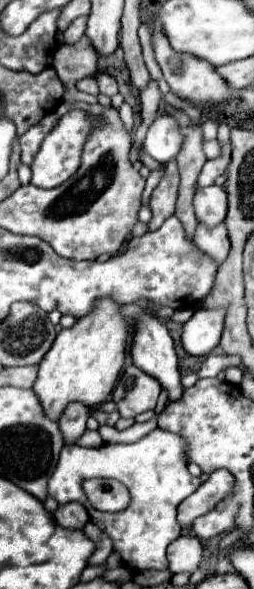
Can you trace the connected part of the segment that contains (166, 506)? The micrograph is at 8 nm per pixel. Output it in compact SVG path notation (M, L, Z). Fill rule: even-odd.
M154 429L152 433L148 433L146 437L142 437L140 441L136 443L104 443L96 449L86 449L86 447L78 447L78 445L72 445L72 447L64 447L62 455L60 455L60 461L48 481L48 493L50 497L54 497L60 505L64 503L82 503L90 515L90 521L92 523L98 523L102 527L102 531L112 539L114 543L114 551L122 557L122 563L132 569L134 573L138 571L144 571L144 569L168 569L168 561L166 561L166 547L176 541L176 537L180 537L182 529L176 521L176 509L178 505L188 497L192 495L198 487L200 487L200 479L198 477L192 477L188 473L188 457L186 457L186 443L180 435L176 433L170 433L170 431L164 431L164 429ZM90 477L110 477L110 479L118 479L120 483L124 483L130 491L130 505L128 509L124 511L118 511L118 513L104 513L104 511L98 511L94 509L84 491L82 491L82 481L84 479L90 479Z

